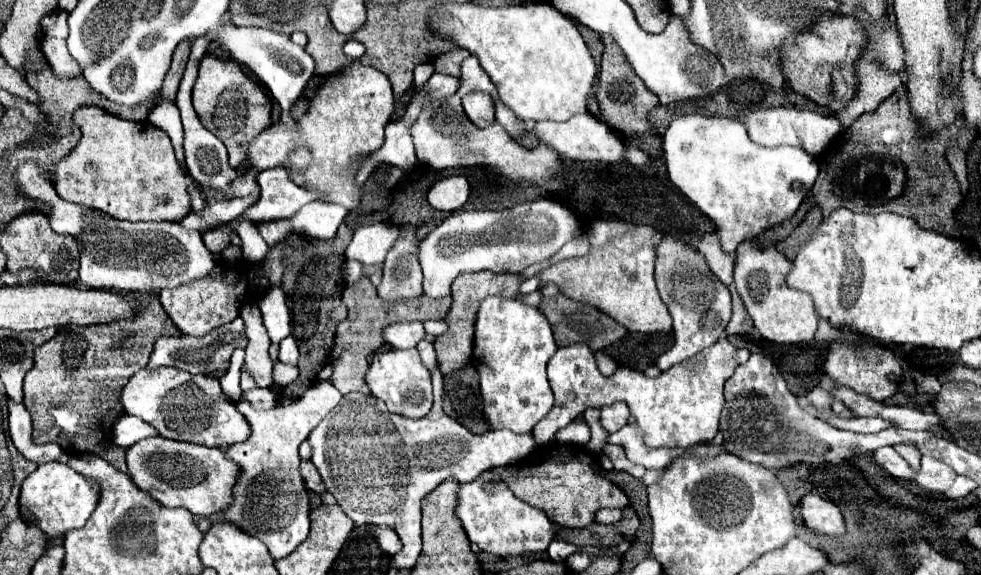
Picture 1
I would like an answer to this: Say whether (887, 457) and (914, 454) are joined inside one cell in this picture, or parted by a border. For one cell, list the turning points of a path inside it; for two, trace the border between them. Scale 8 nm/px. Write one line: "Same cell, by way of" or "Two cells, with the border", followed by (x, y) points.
Two cells, with the border (895, 447), (895, 450), (903, 457), (903, 460), (907, 462), (907, 464), (912, 468), (912, 471), (914, 473)

